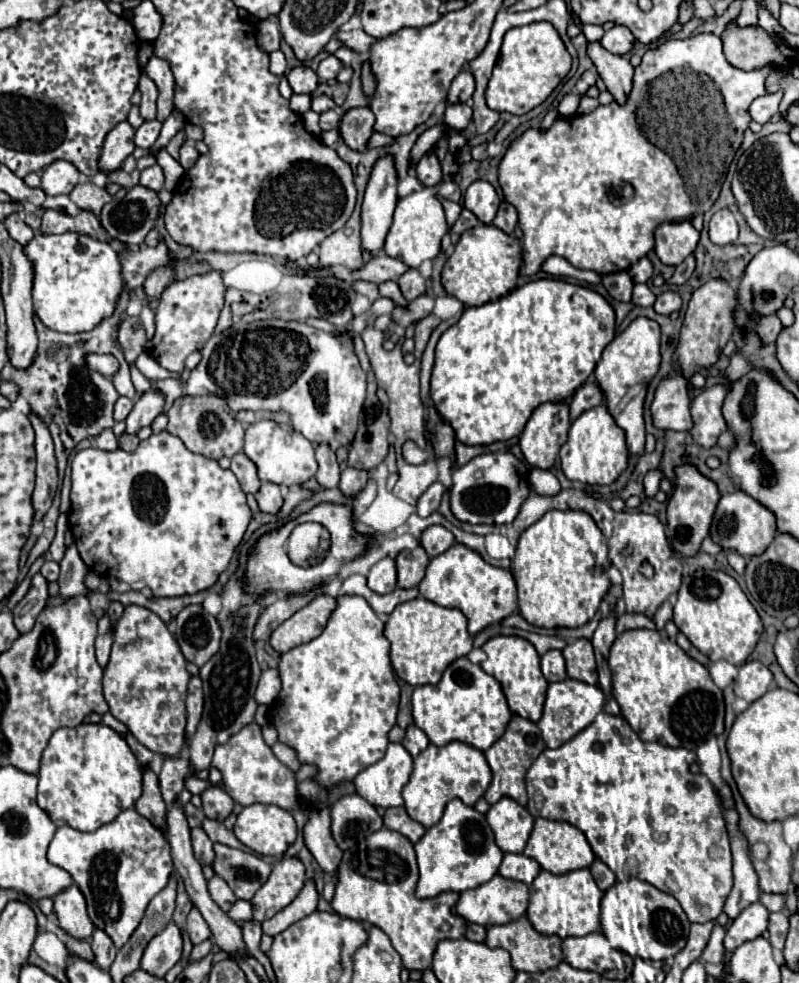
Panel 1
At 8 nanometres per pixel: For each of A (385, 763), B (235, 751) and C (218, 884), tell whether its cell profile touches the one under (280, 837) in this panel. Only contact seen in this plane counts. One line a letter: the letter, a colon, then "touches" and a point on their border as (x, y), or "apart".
A: apart
B: touches (268, 803)
C: apart

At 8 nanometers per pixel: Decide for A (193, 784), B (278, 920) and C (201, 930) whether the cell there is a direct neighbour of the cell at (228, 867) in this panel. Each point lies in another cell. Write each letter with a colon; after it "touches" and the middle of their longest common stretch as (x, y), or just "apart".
A: apart
B: apart
C: apart

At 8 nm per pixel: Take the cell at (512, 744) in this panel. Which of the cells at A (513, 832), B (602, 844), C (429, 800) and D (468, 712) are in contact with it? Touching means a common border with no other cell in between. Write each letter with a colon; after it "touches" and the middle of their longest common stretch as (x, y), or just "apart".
A: touches (511, 800)
B: touches (525, 776)
C: touches (490, 771)
D: touches (501, 735)

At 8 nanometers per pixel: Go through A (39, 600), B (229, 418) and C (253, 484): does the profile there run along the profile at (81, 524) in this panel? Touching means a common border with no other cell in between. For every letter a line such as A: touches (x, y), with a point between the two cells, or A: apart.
A: apart
B: touches (189, 449)
C: touches (238, 481)

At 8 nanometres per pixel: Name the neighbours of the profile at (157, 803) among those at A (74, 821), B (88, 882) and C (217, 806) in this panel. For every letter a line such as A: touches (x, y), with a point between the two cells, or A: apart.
A: touches (142, 787)
B: touches (147, 819)
C: apart

